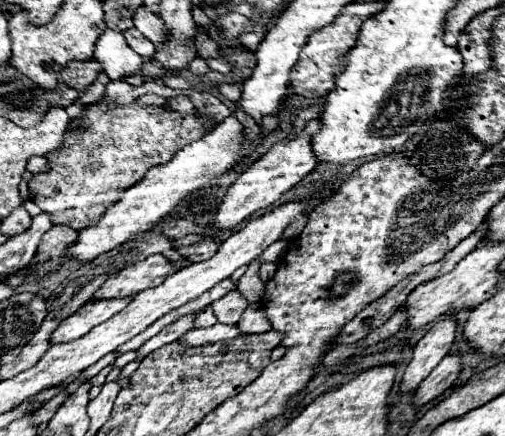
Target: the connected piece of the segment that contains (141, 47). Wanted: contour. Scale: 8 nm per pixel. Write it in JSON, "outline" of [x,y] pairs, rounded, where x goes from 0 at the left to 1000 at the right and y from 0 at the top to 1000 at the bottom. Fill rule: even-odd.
{"outline":[[[267,62],[255,67],[255,71],[244,71],[244,85],[251,89],[255,108],[259,108],[267,122],[275,122],[279,131],[303,131],[303,122],[307,122],[303,99],[299,99],[295,89],[287,89]]]}

